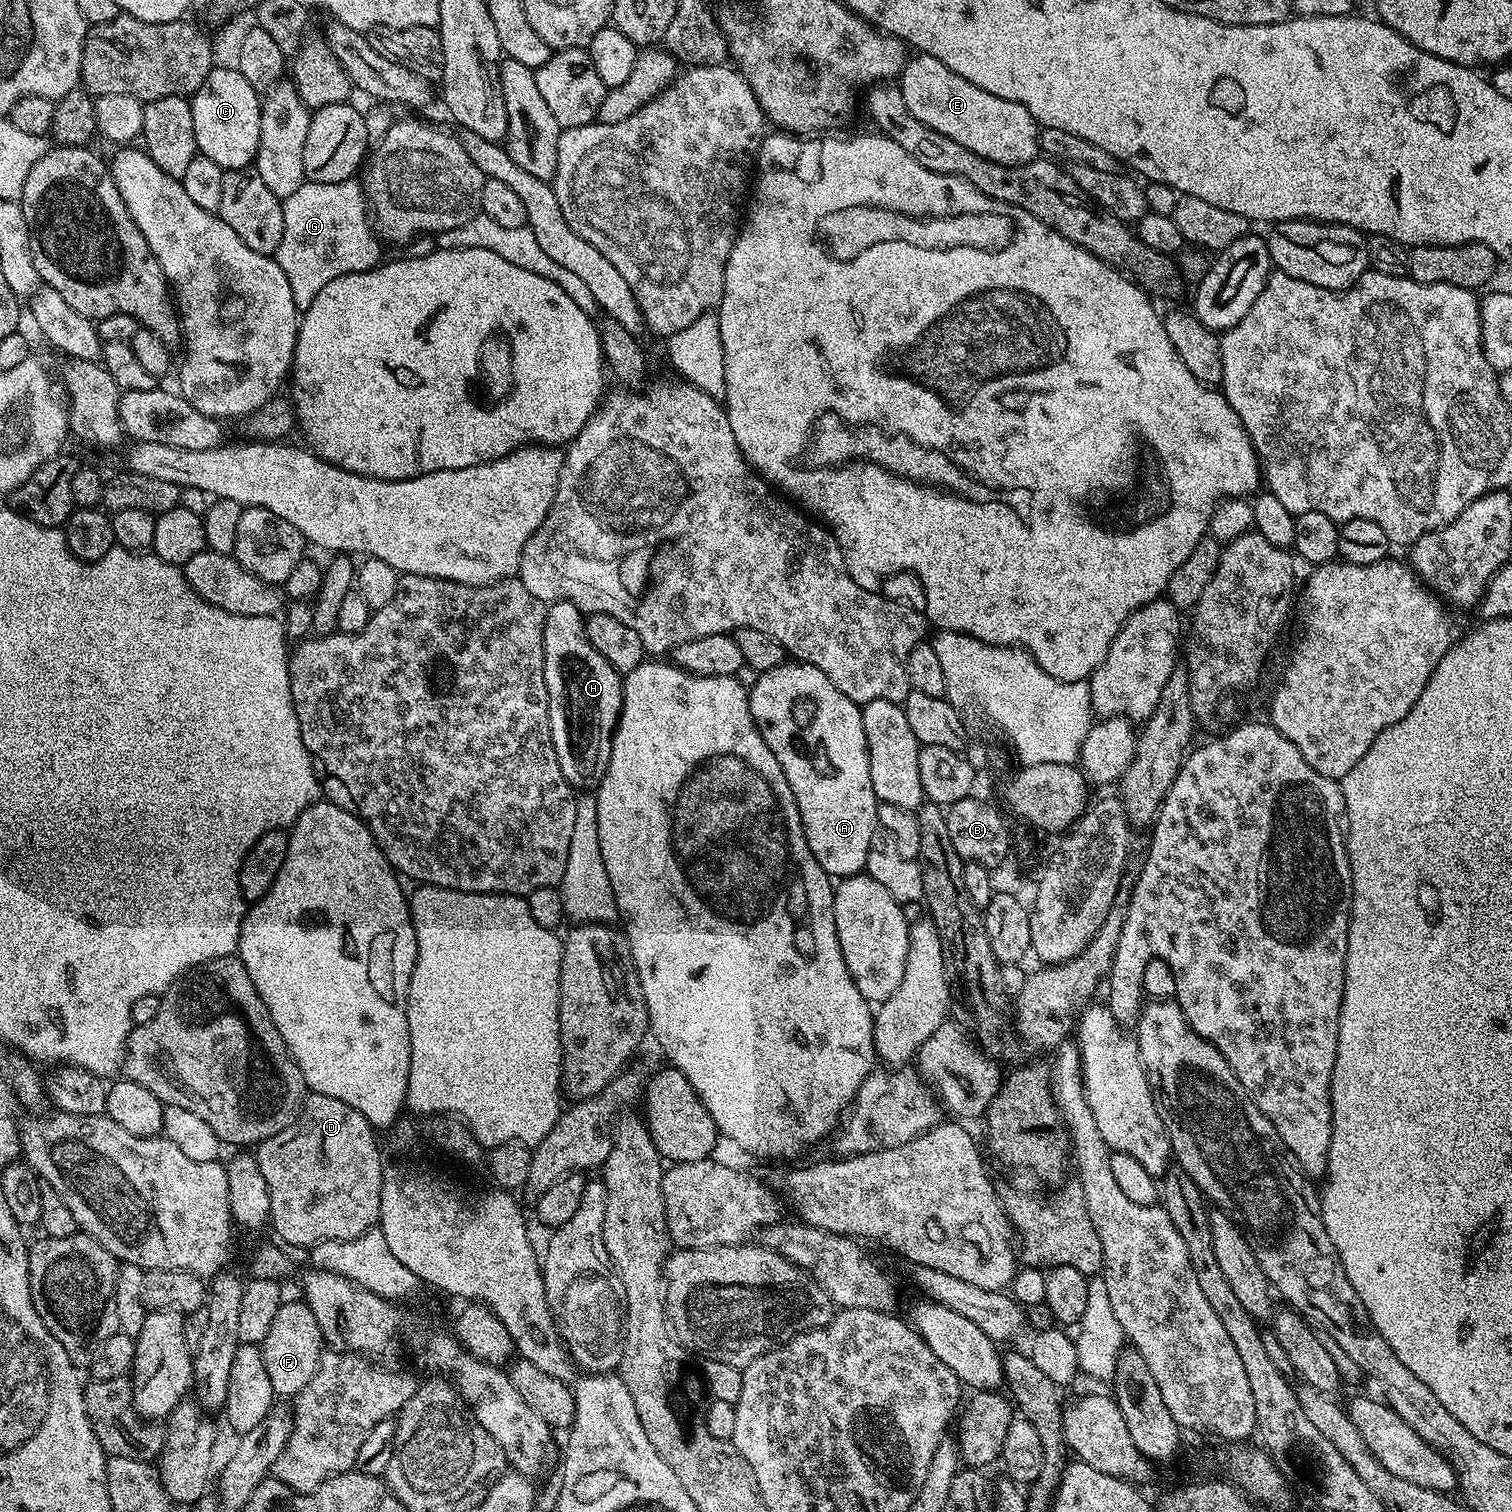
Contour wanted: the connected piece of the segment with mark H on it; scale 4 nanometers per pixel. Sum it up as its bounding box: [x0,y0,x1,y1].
[544,600,624,790]

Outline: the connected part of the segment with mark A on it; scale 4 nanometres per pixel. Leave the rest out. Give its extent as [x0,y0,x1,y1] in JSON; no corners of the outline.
[748,662,878,878]

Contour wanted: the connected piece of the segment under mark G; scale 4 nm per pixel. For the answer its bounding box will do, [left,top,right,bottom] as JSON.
[274,179,382,311]

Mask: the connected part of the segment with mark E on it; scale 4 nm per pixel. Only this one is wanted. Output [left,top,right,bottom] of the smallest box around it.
[898,55,1041,166]

